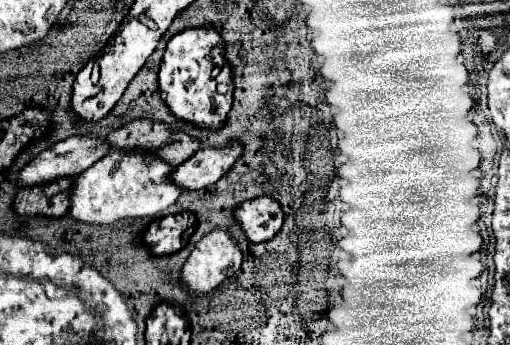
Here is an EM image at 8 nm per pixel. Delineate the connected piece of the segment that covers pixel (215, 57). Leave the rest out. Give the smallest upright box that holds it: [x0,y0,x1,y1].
[158,29,232,129]

